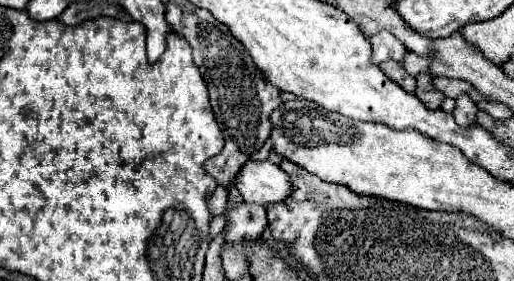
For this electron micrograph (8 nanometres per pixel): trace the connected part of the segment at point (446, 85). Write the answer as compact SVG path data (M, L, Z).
M437 77L437 79L435 79L435 87L437 87L439 91L443 91L447 97L453 97L453 99L455 99L457 95L461 95L461 93L467 93L474 101L486 100L482 94L473 89L471 83L464 80Z

